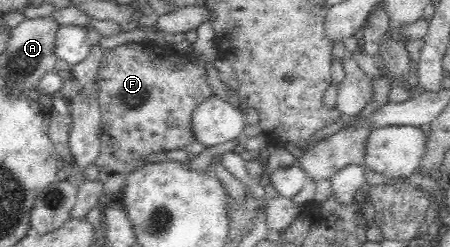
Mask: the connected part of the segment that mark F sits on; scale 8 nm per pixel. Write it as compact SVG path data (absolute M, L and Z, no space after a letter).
M128 42L104 50L95 82L99 86L100 121L103 133L95 165L99 169L99 181L102 183L106 200L121 197L130 171L140 169L146 159L154 153L184 149L194 141L192 132L192 112L206 101L214 91L206 80L207 74L202 66L194 63L185 54L179 54L173 47L156 44Z

